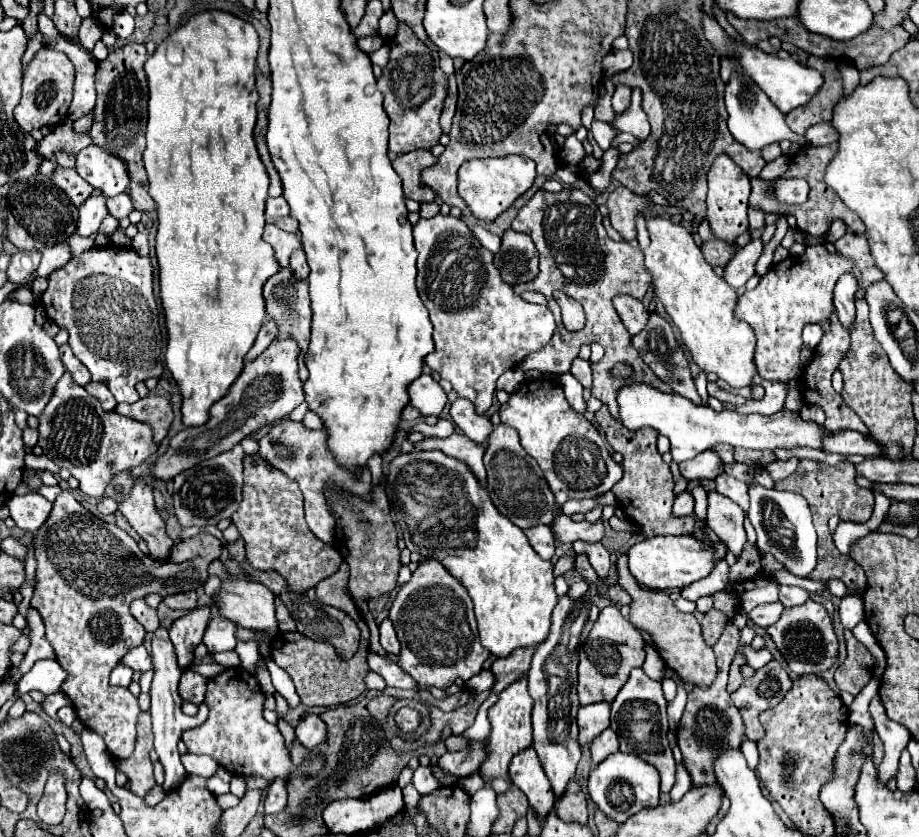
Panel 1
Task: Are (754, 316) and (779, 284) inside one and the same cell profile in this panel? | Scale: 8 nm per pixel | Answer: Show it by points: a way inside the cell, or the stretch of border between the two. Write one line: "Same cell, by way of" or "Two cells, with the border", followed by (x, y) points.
Same cell, by way of (771, 300)

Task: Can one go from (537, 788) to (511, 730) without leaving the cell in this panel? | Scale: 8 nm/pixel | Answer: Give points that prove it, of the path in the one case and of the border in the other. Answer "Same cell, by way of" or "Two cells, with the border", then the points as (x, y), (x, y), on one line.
Two cells, with the border (510, 781), (508, 769), (513, 756), (532, 747)

